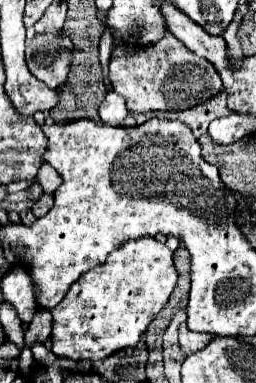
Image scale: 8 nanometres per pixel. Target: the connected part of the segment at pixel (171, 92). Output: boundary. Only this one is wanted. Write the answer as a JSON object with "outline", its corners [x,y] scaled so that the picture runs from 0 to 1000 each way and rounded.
{"outline":[[[656,78],[625,110],[586,120],[523,120],[461,110],[430,151],[430,214],[484,261],[516,298],[594,287],[727,287],[859,240],[867,209],[813,157],[742,136]]]}

